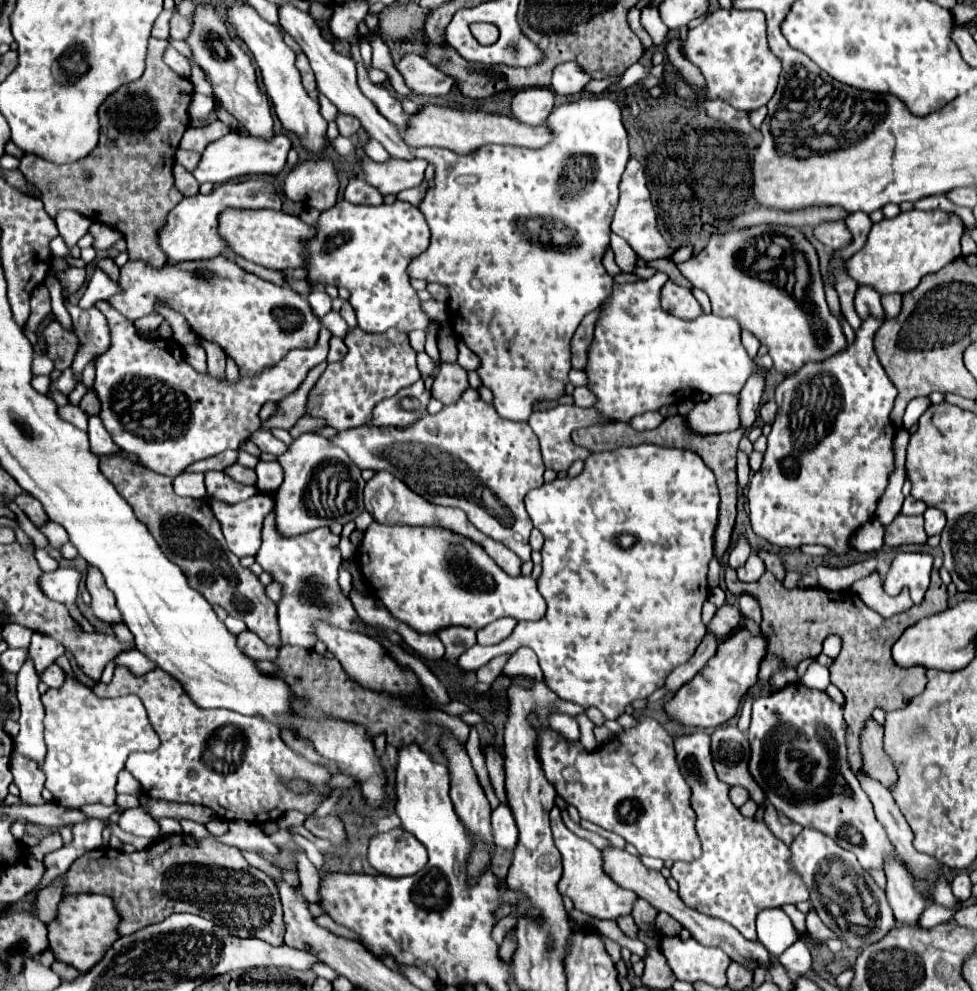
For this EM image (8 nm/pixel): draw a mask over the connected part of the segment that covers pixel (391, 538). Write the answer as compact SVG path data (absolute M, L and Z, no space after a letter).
M372 522L364 532L356 556L356 564L370 594L378 598L396 620L420 634L438 634L450 626L465 626L477 631L504 616L538 620L546 612L546 602L532 576L504 574L482 546L476 546L476 542L462 534L452 534L452 530L440 530L440 526L384 526Z

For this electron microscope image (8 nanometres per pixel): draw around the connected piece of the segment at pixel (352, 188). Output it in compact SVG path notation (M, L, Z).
M352 178L352 180L348 182L348 186L346 186L346 190L344 190L344 198L346 198L348 202L352 202L352 204L374 204L374 206L378 206L378 204L384 202L382 194L380 194L376 188L368 186L368 184L366 184L364 180L360 180L360 178Z

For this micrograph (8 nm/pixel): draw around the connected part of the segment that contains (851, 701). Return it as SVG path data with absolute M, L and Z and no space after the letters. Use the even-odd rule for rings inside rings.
M732 568L726 570L726 588L734 594L750 594L760 602L762 608L762 624L760 632L768 642L768 654L760 662L760 678L768 680L782 660L796 666L806 656L816 656L822 650L822 640L828 634L838 634L842 638L842 652L836 658L836 686L846 696L844 720L846 720L846 738L848 738L848 762L852 770L858 774L862 768L862 754L858 748L858 736L864 728L864 720L872 714L874 708L882 710L898 710L910 702L910 698L918 696L926 688L926 670L908 672L894 664L890 656L892 644L900 638L900 634L926 616L934 616L948 608L946 584L940 580L938 570L932 570L930 588L922 600L922 604L912 606L906 612L900 612L888 620L872 612L854 592L828 592L822 588L802 588L788 590L776 578L762 578L762 586L752 586L740 582Z

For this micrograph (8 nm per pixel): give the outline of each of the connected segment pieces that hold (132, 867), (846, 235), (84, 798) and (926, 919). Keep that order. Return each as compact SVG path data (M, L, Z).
M168 834L160 836L146 850L126 854L122 850L102 846L80 856L70 870L64 874L66 894L68 892L96 892L110 894L116 900L116 908L122 916L118 932L132 934L146 926L158 924L168 918L172 912L192 912L206 920L212 920L222 926L230 926L230 934L238 938L260 938L270 944L282 944L284 922L282 922L282 904L276 890L276 882L266 876L262 870L250 866L242 852L236 846L222 844L214 838L192 838L188 834Z
M834 220L834 222L822 222L814 228L814 238L818 242L822 242L824 246L828 246L830 250L838 250L838 248L846 248L852 244L852 234L846 226L844 220Z
M66 678L62 688L50 688L42 696L42 704L46 710L44 740L48 748L44 762L46 788L60 806L82 808L94 802L112 806L116 802L116 778L128 754L160 746L160 738L152 730L146 710L136 696L104 700L80 682Z
M928 904L926 906L926 910L922 912L922 928L932 928L932 926L936 926L936 924L942 924L942 922L946 922L946 920L950 920L954 916L954 912L950 910L946 910L946 908L942 908L942 906L934 906L934 904Z

